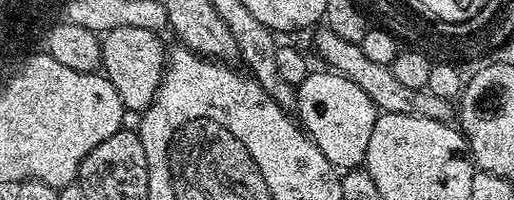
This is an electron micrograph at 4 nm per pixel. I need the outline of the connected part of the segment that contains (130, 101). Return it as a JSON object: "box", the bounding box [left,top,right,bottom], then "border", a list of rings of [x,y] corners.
{"box":[101,27,167,111],"border":[[[115,27],[115,31],[104,34],[101,37],[101,69],[104,77],[115,87],[119,99],[125,104],[126,110],[144,111],[152,103],[153,97],[157,94],[157,89],[161,85],[161,74],[163,66],[167,60],[166,54],[161,53],[161,41],[156,32],[143,27]]]}

